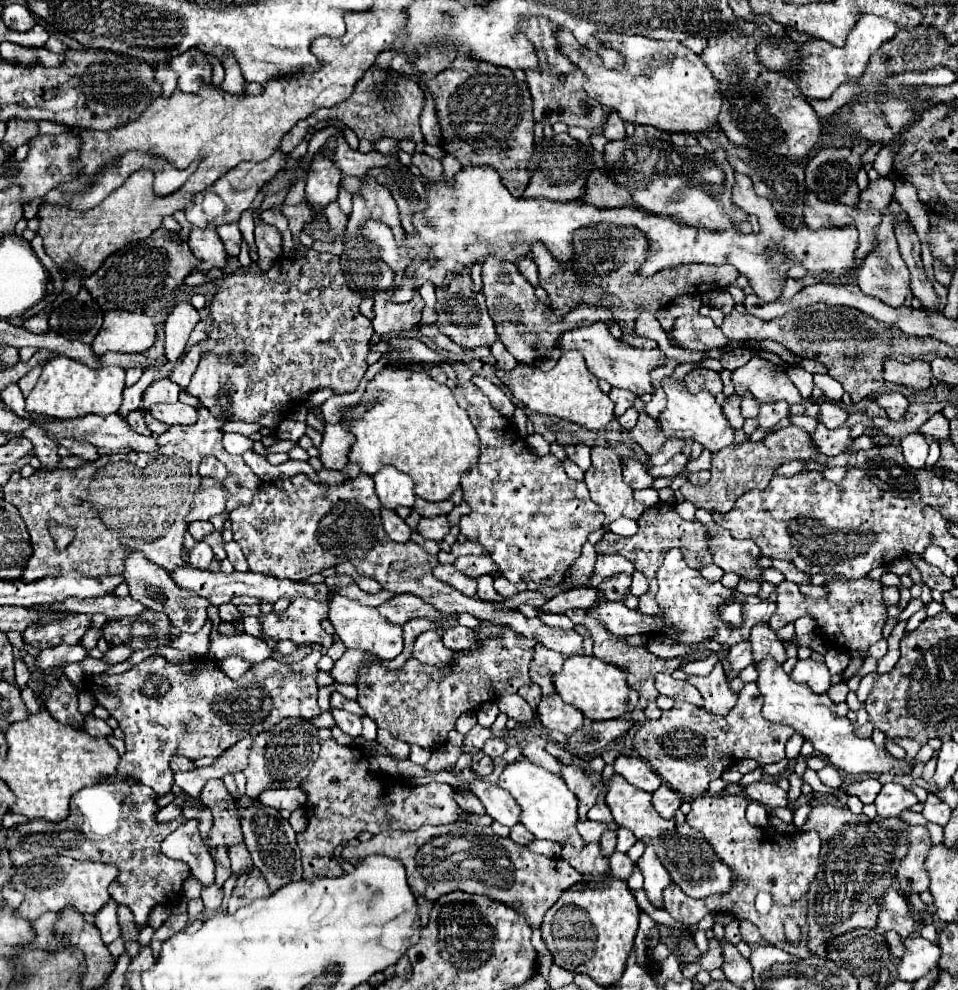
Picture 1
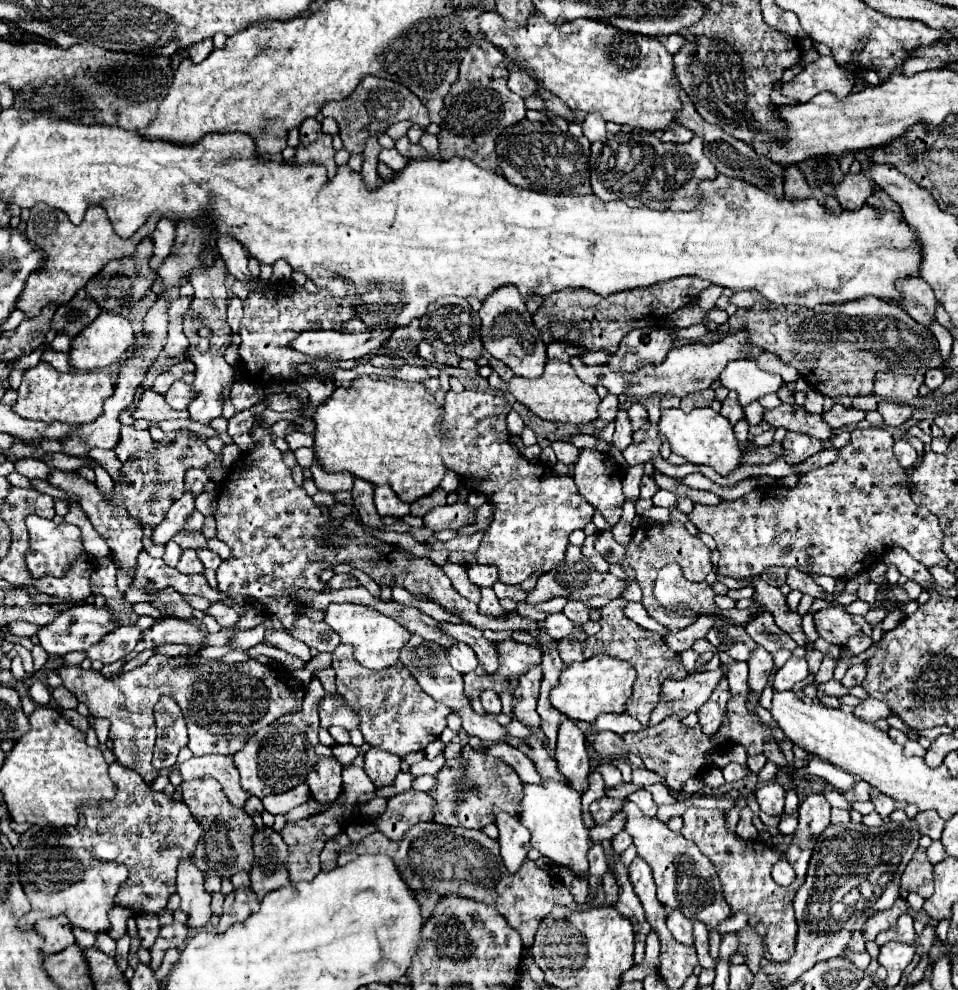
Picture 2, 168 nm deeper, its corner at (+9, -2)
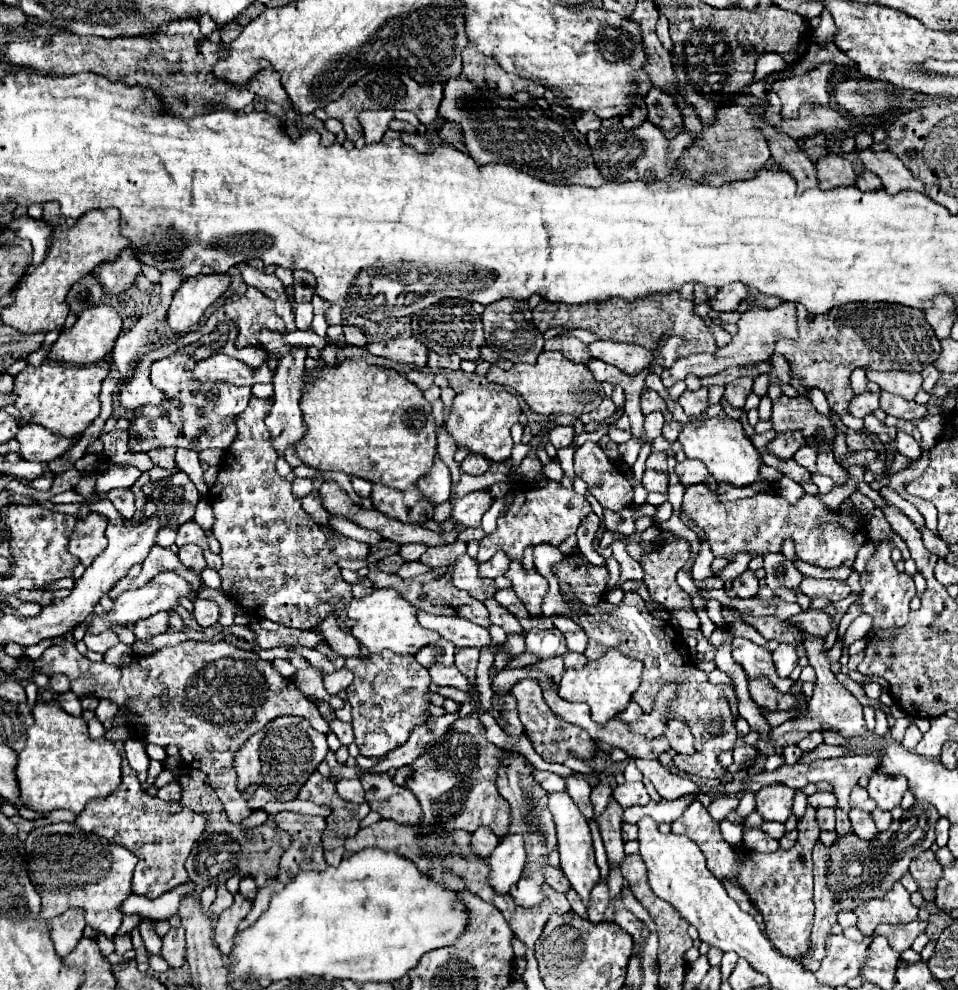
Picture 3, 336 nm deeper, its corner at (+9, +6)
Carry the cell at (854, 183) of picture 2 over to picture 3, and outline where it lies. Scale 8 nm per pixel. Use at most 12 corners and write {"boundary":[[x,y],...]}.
{"boundary":[[838,154],[816,166],[822,190],[856,184],[854,166]]}

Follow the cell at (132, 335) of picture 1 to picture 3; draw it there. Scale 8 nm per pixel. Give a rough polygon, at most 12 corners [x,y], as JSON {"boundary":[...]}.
{"boundary":[[110,306],[88,308],[48,352],[58,364],[100,362],[122,330]]}

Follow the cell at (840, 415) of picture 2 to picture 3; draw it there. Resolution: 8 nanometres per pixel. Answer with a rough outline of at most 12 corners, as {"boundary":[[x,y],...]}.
{"boundary":[[880,392],[860,394],[852,400],[850,412],[856,418],[874,414],[880,408]]}

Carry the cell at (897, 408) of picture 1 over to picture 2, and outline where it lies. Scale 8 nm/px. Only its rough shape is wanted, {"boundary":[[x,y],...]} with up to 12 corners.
{"boundary":[[878,402],[878,412],[888,426],[900,426],[912,416],[906,404]]}

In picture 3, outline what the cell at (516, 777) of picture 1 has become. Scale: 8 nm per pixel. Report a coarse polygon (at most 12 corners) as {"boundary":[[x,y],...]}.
{"boundary":[[566,792],[550,794],[562,872],[588,906],[600,882],[588,822]]}

